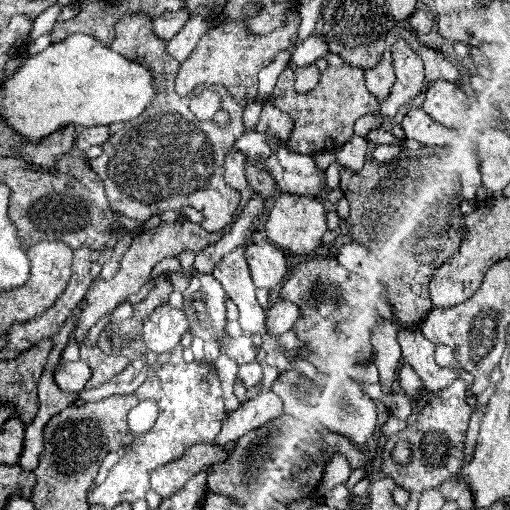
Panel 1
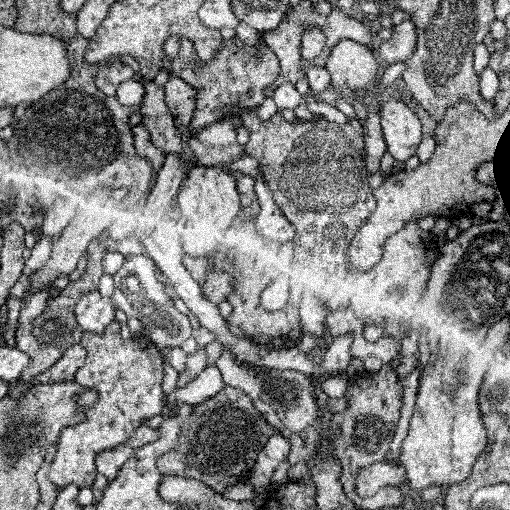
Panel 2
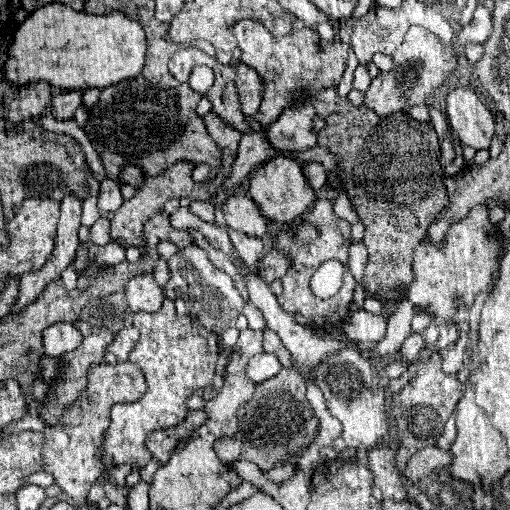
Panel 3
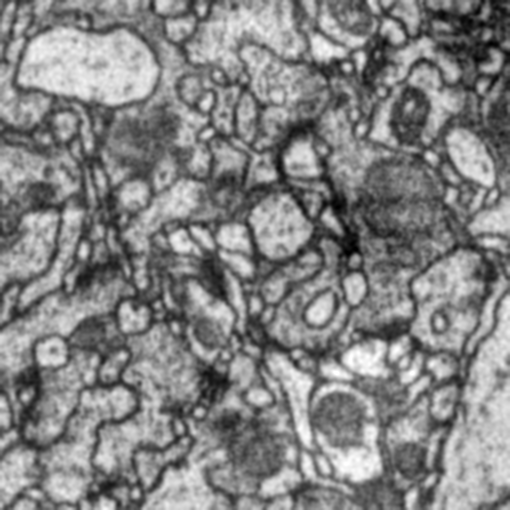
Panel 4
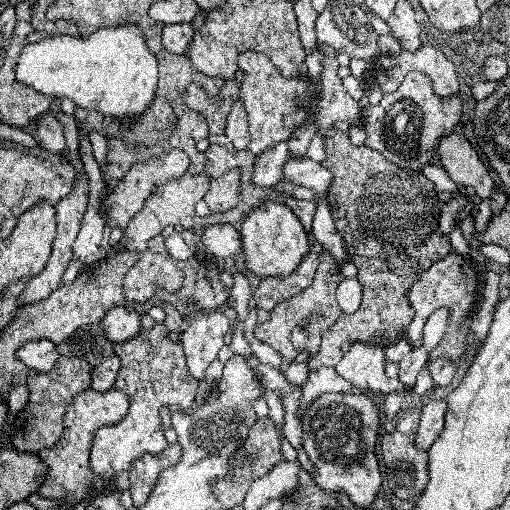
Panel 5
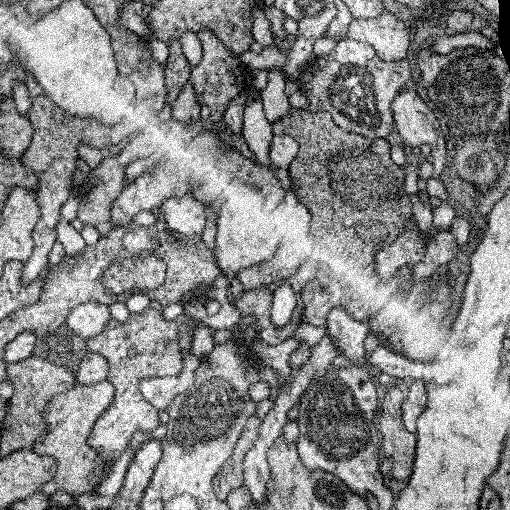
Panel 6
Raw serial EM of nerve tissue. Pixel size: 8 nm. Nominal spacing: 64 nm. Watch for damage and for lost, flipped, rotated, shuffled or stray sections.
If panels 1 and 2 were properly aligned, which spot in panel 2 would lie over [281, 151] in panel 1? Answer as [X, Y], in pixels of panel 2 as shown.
[190, 120]

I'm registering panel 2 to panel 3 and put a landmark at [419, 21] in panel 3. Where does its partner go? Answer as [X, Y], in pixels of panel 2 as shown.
[346, 32]

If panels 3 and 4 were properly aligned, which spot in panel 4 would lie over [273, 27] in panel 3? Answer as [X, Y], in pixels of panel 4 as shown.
[281, 56]

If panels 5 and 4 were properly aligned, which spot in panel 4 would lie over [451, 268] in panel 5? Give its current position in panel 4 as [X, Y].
[457, 259]

